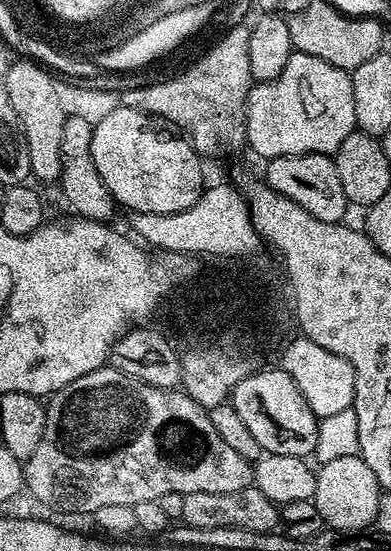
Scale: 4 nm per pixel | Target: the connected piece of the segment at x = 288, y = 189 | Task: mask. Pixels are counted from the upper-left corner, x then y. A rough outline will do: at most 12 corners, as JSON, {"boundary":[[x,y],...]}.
{"boundary":[[333,155],[266,160],[266,184],[320,222],[345,221]]}

